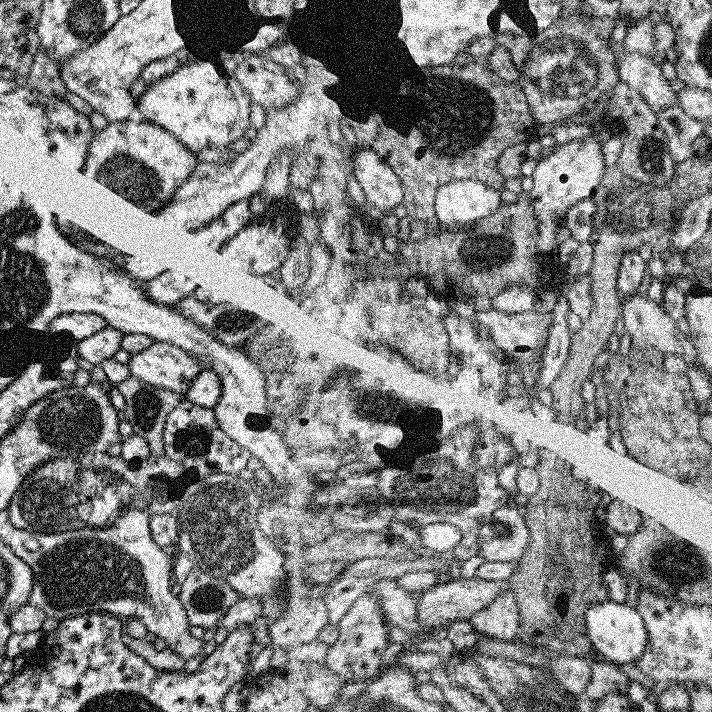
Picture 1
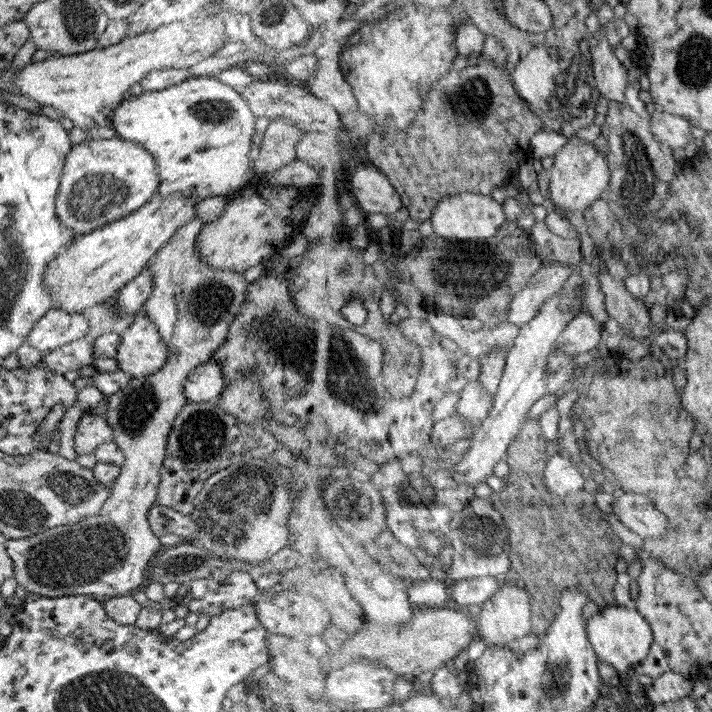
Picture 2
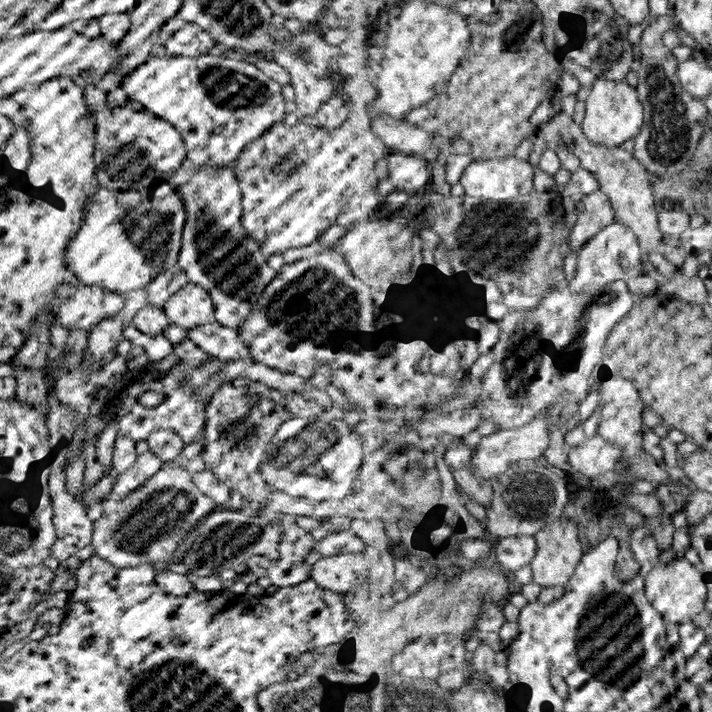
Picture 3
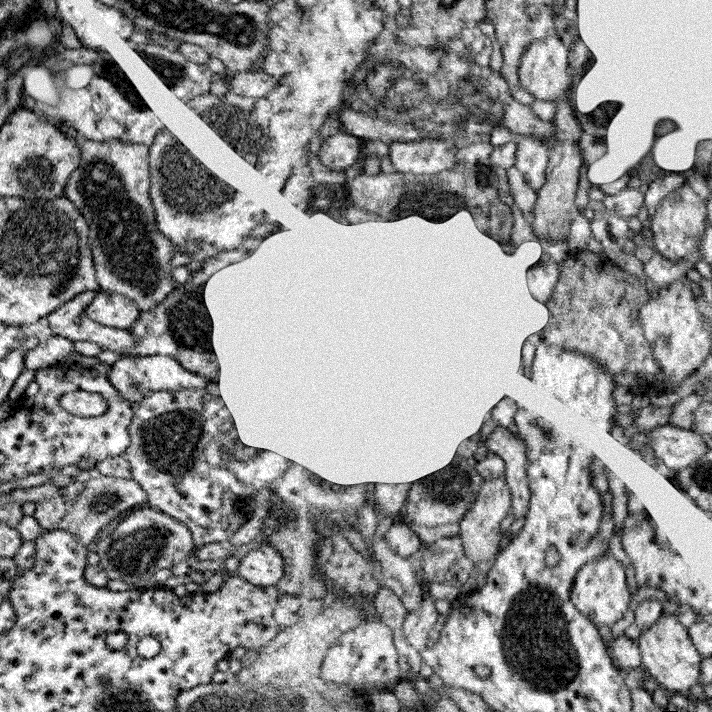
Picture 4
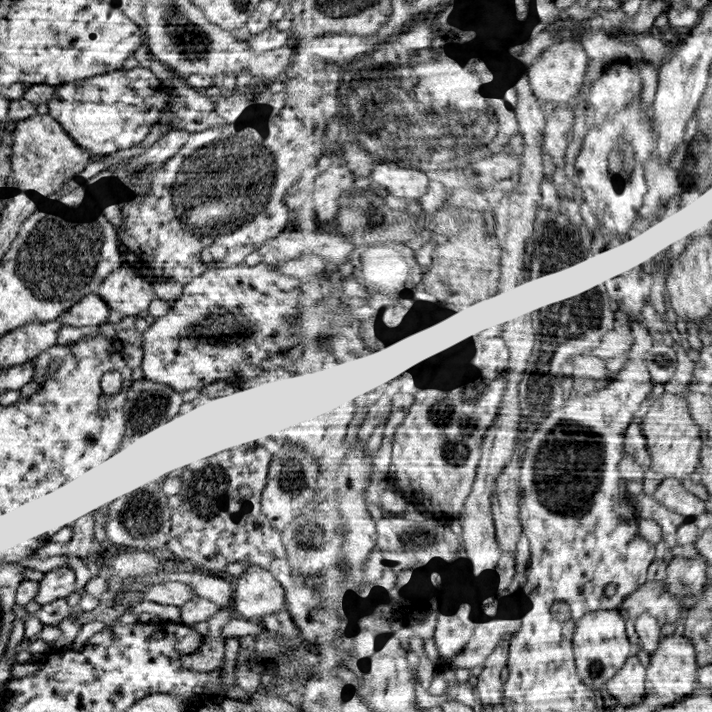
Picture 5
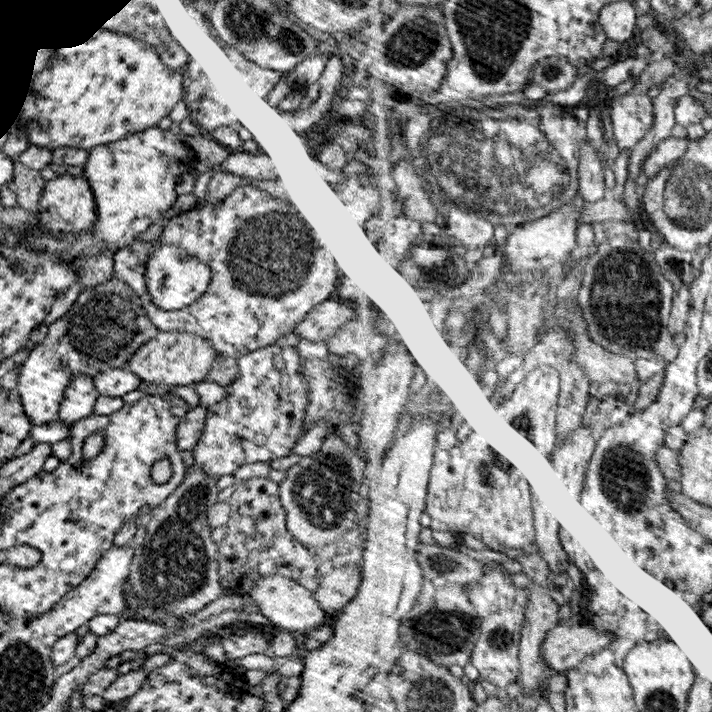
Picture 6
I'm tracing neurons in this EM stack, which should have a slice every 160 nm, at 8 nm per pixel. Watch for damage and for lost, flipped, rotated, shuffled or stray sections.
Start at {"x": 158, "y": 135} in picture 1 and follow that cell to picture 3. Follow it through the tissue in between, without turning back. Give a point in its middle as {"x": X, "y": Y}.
{"x": 132, "y": 151}

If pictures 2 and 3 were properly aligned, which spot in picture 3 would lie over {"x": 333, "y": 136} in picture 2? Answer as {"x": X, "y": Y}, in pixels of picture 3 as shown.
{"x": 364, "y": 114}

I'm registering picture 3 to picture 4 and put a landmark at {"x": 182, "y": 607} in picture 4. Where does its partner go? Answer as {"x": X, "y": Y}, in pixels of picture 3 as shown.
{"x": 245, "y": 607}

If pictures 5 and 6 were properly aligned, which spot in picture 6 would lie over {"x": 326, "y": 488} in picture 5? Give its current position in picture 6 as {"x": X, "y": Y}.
{"x": 373, "y": 526}

